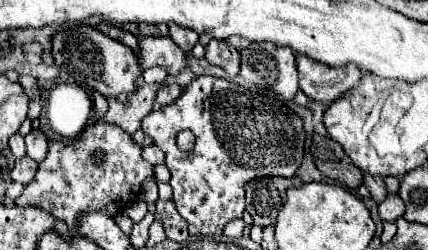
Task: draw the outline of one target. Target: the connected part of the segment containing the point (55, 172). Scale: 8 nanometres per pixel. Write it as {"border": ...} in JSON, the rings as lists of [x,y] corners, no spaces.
{"border":[[[98,121],[84,129],[82,137],[76,143],[66,145],[52,141],[48,155],[38,163],[34,179],[24,187],[24,193],[16,199],[20,207],[40,207],[50,213],[56,221],[64,221],[74,233],[78,221],[86,213],[104,213],[114,217],[142,193],[144,181],[154,177],[150,163],[144,163],[142,149],[134,139],[124,133],[120,127],[112,127],[104,121]]]}

